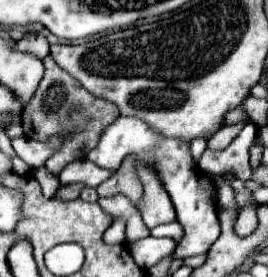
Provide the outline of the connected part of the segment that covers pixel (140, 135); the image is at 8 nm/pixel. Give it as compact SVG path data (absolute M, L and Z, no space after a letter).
M120 116L114 124L110 124L104 130L98 146L94 150L90 150L86 158L102 168L117 170L119 154L140 154L160 174L160 178L166 186L166 192L170 194L172 204L176 208L178 222L184 226L184 238L176 246L174 258L188 258L188 256L206 254L210 250L210 246L220 236L220 222L218 222L218 212L216 212L216 196L218 194L216 194L214 184L192 166L190 146L182 140L162 138L158 132L150 130L150 126L146 126L146 122L142 122L138 118Z

